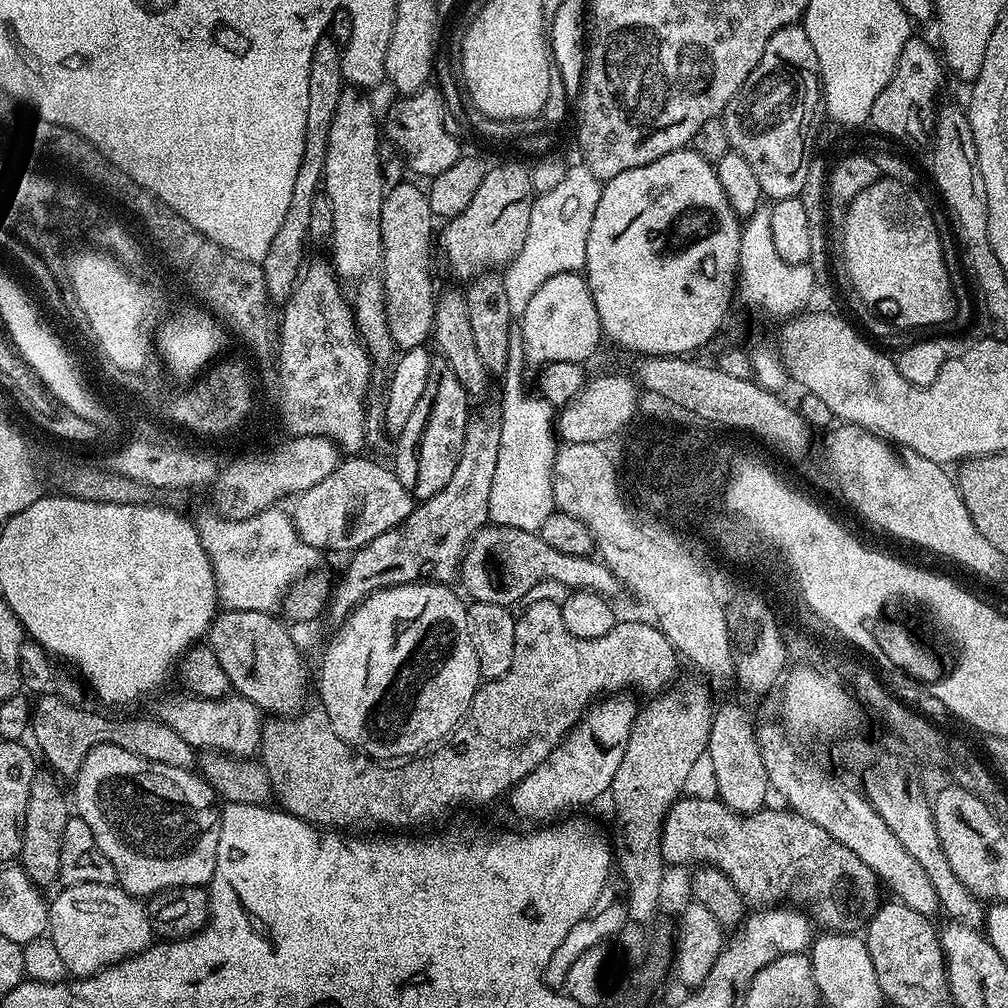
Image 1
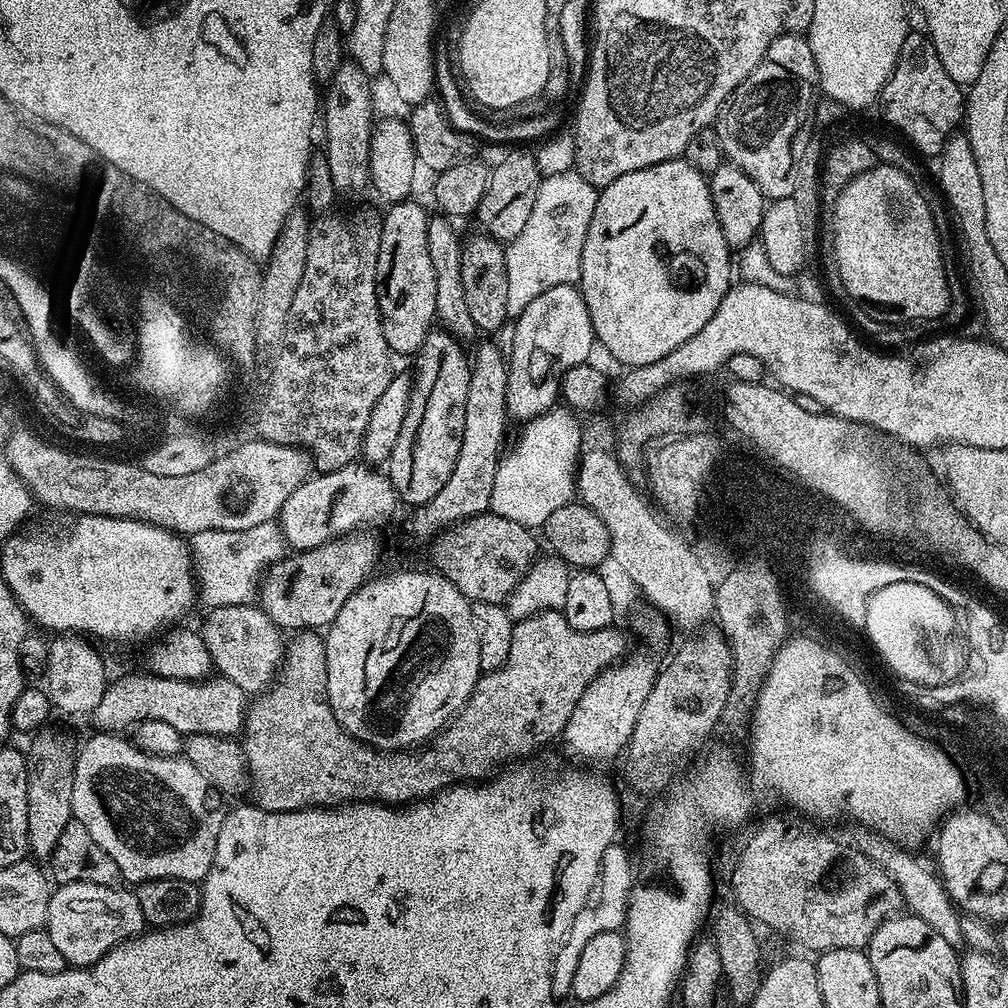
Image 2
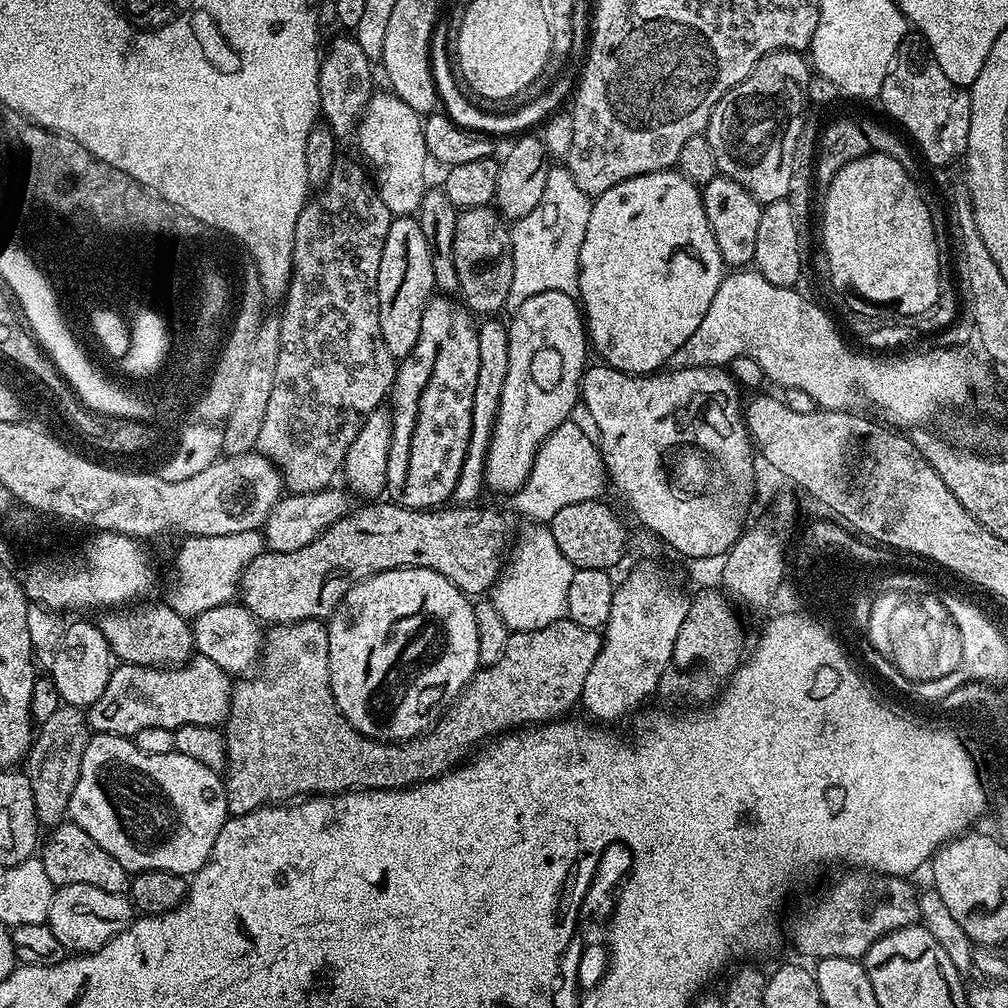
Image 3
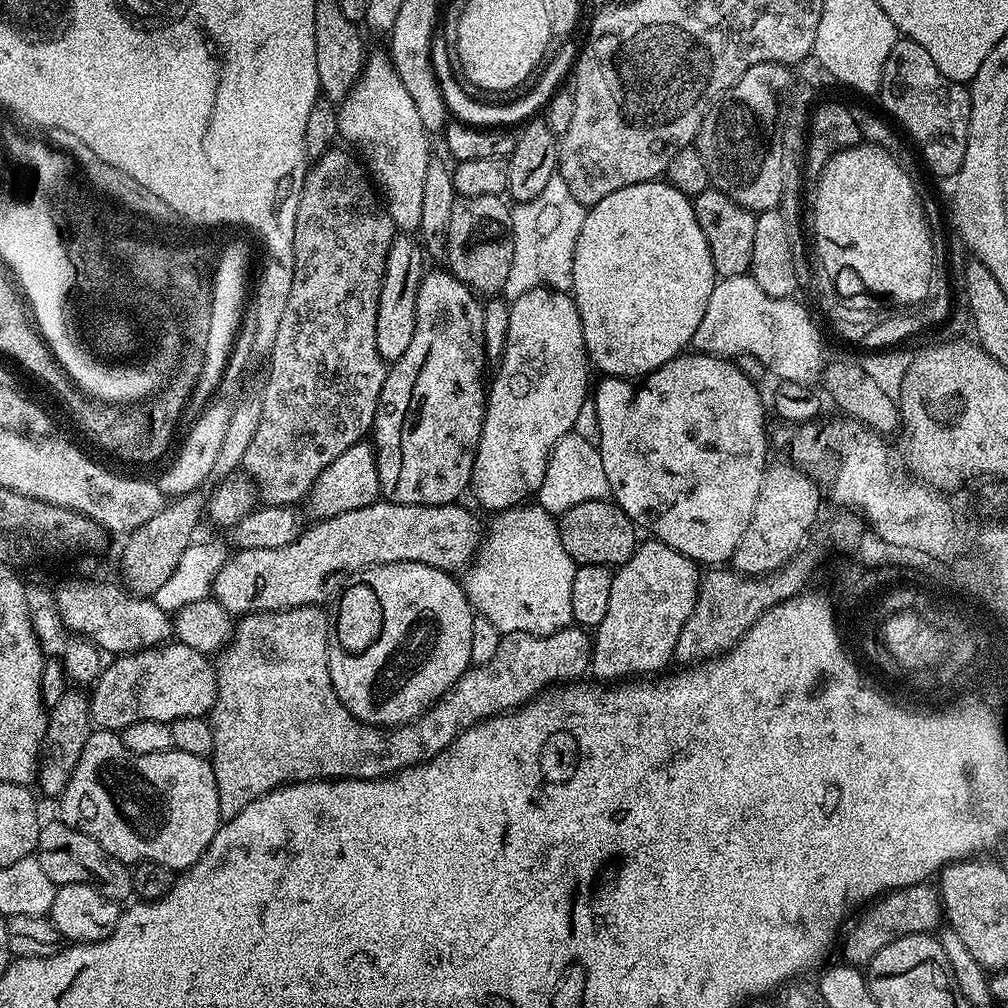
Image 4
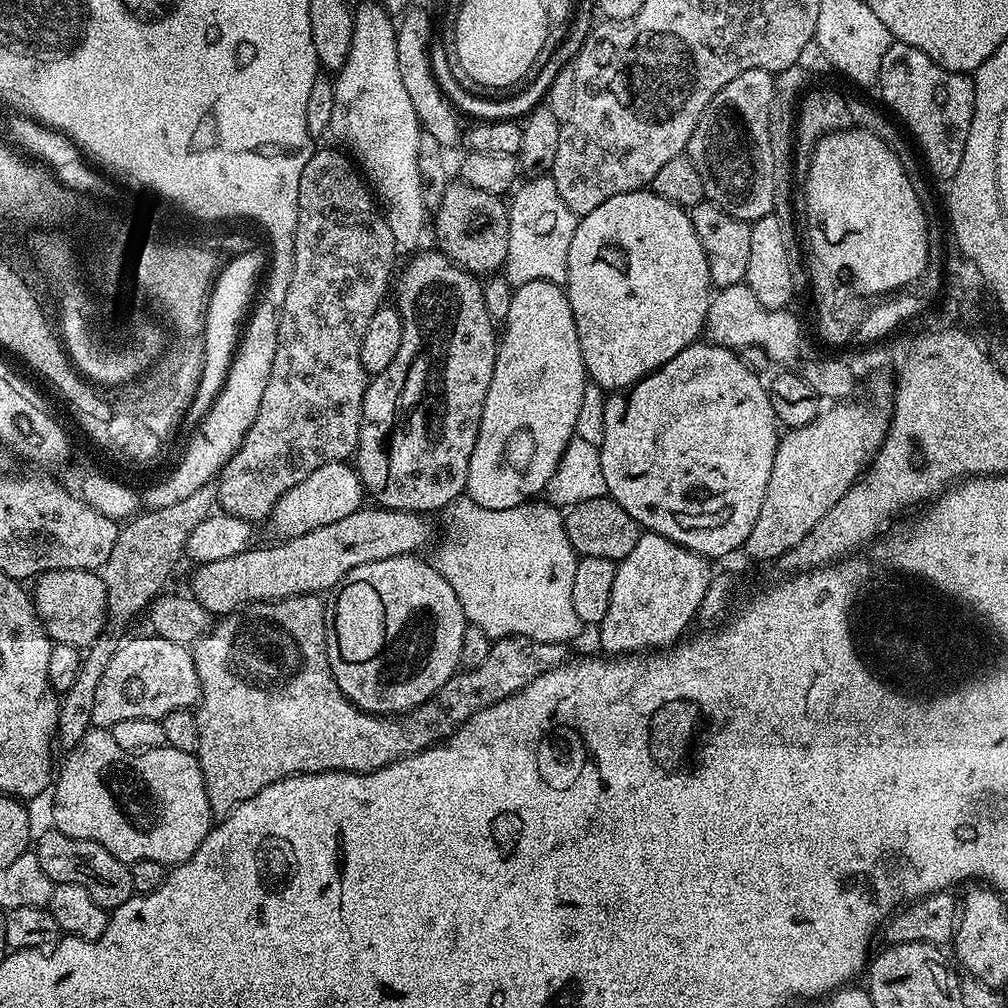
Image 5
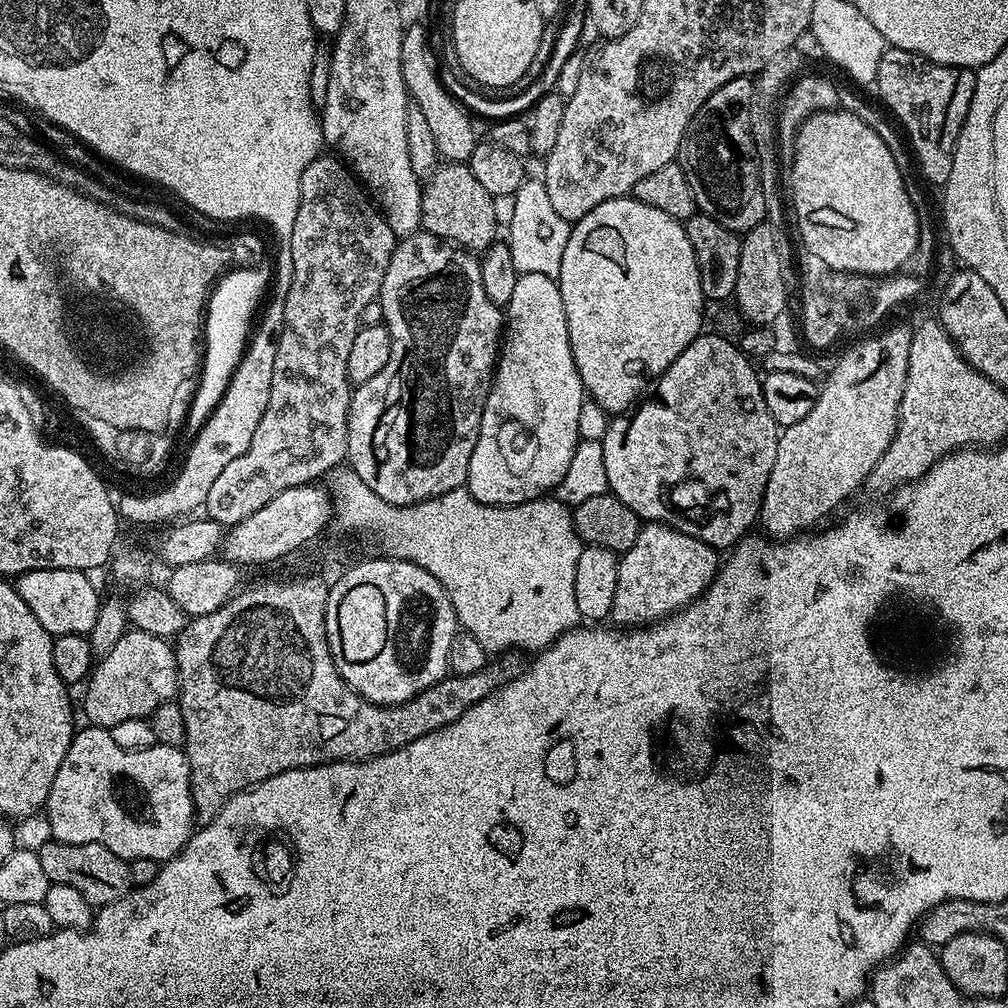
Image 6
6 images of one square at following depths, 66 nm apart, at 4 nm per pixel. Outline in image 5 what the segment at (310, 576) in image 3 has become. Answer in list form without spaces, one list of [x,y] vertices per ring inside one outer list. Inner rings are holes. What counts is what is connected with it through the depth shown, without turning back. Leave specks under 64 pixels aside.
[[[361,506],[354,514],[330,522],[330,526],[318,526],[310,534],[276,542],[280,544],[273,548],[251,546],[233,557],[201,564],[192,576],[191,595],[213,617],[229,616],[247,604],[327,593],[347,572],[366,566],[366,562],[420,554],[431,542],[432,524],[427,515],[383,506],[368,507]]]

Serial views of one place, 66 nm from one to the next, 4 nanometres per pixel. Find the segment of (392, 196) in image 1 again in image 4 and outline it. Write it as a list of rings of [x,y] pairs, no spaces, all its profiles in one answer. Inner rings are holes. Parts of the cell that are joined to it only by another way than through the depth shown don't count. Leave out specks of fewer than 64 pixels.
[[[400,234],[393,239],[390,254],[384,263],[384,281],[378,298],[378,318],[376,319],[376,337],[378,354],[386,362],[402,358],[414,339],[416,325],[416,299],[420,284],[426,271],[426,252],[421,241],[412,234]]]

